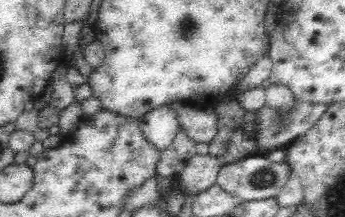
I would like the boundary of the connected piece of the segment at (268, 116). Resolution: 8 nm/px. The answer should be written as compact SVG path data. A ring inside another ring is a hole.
M298 101L288 114L280 115L272 109L262 108L257 112L256 145L259 152L269 153L292 142L296 137L310 130L324 112L326 105L308 104Z

